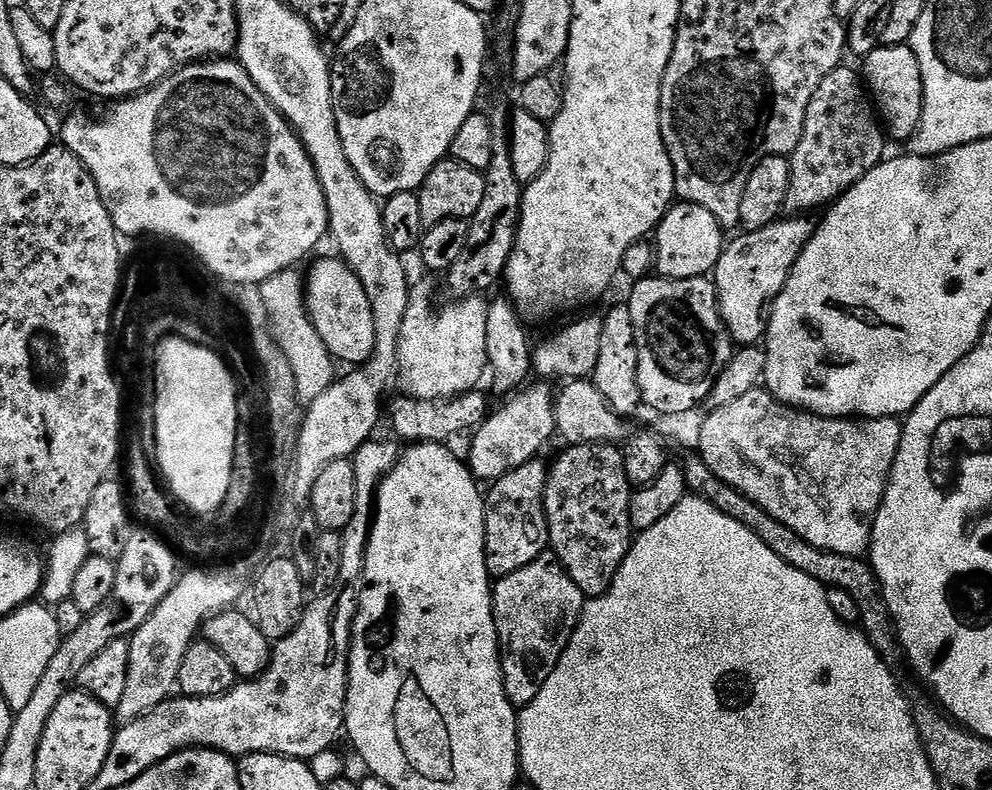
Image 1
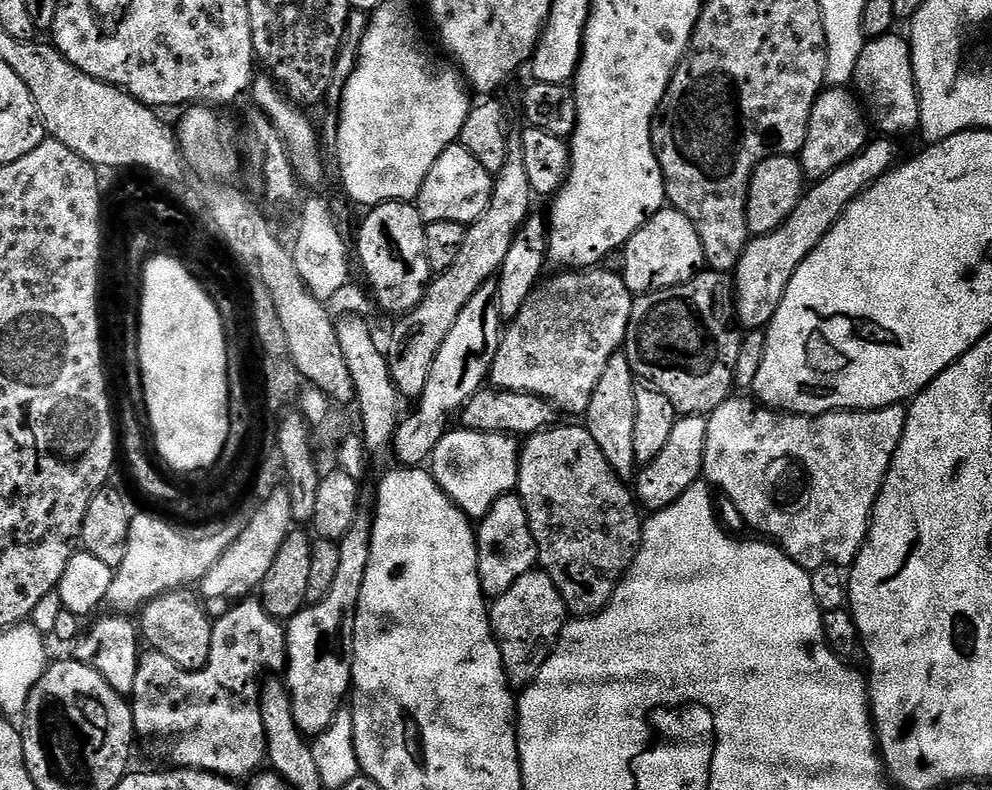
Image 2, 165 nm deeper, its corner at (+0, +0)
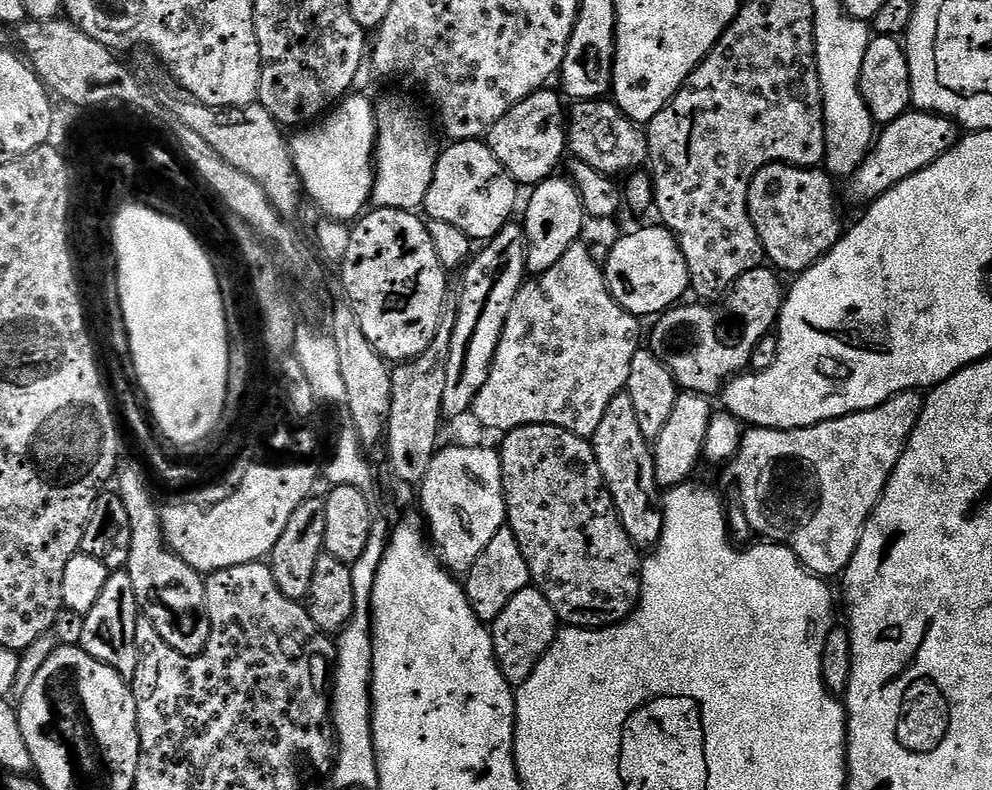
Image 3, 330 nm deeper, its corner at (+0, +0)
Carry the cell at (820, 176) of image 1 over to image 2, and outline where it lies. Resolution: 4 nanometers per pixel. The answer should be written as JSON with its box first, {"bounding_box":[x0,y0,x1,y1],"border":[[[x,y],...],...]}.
{"bounding_box":[798,86,870,181],"border":[[[844,86],[825,87],[819,98],[814,102],[814,110],[810,110],[810,122],[806,130],[806,142],[798,154],[804,175],[809,181],[824,180],[830,174],[834,174],[834,170],[838,170],[838,166],[850,162],[850,158],[857,156],[870,142],[870,135],[868,136],[868,130],[870,131],[869,117],[862,107],[857,93],[852,90],[851,92],[847,92],[848,90]]]}

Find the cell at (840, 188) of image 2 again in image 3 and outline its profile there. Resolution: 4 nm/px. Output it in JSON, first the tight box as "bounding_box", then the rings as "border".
{"bounding_box":[842,110,962,204],"border":[[[909,110],[897,120],[883,125],[882,131],[875,137],[858,170],[854,170],[854,174],[847,177],[845,184],[848,185],[842,188],[843,195],[845,192],[852,204],[873,204],[878,198],[882,198],[882,194],[886,194],[886,190],[898,186],[898,182],[918,174],[918,170],[942,158],[942,154],[950,151],[960,139],[962,129],[949,116],[939,116],[936,112]]]}

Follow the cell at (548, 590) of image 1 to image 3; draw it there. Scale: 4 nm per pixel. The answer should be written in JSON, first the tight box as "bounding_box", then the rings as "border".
{"bounding_box":[490,586,558,686],"border":[[[529,586],[514,594],[510,602],[506,602],[506,610],[502,610],[502,614],[498,614],[498,618],[491,621],[490,631],[494,642],[494,654],[500,663],[502,674],[508,679],[509,684],[518,686],[526,682],[530,674],[534,674],[546,650],[550,650],[558,631],[556,611],[536,587]]]}

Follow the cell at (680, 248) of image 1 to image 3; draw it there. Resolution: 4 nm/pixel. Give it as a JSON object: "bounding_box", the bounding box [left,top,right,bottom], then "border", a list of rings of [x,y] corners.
{"bounding_box":[603,226,689,318],"border":[[[663,226],[640,228],[610,248],[610,258],[603,266],[604,281],[612,297],[630,315],[637,318],[655,318],[689,295],[688,267],[686,258],[675,236]]]}

